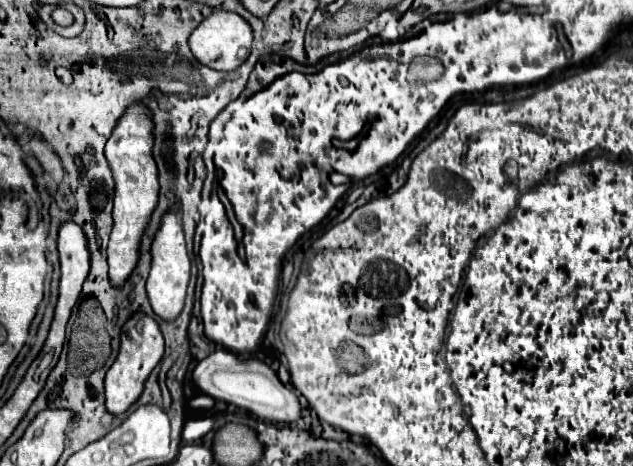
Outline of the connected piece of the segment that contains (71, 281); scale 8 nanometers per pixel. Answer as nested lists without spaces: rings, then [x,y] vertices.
[[[63,222],[59,228],[57,236],[57,250],[59,250],[59,262],[61,262],[61,278],[59,278],[59,296],[57,296],[57,306],[53,314],[53,322],[49,326],[49,336],[45,340],[43,348],[63,348],[65,342],[65,326],[71,316],[71,308],[77,304],[81,286],[89,274],[89,250],[87,250],[87,240],[83,230],[73,224],[73,222]]]

